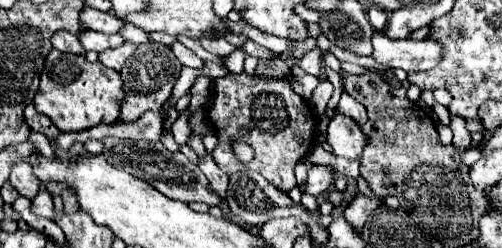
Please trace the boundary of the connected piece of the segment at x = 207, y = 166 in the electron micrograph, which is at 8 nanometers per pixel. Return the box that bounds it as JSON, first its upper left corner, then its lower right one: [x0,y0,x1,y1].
[199,154,229,198]

